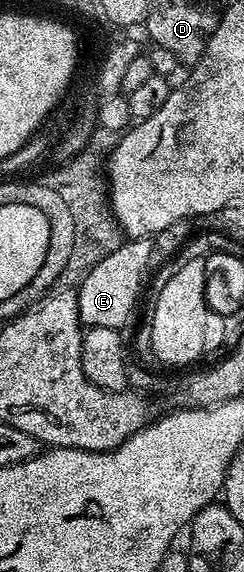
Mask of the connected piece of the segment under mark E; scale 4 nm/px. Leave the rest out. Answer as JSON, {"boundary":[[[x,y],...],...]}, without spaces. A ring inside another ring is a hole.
{"boundary":[[[147,238],[128,239],[109,258],[97,262],[93,270],[79,285],[79,322],[87,328],[118,328],[131,316],[135,303],[139,300],[139,291],[143,288],[143,275],[149,272],[149,250],[151,240]]]}

